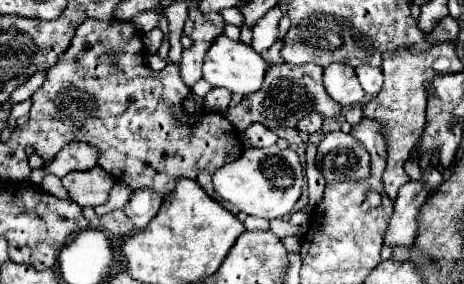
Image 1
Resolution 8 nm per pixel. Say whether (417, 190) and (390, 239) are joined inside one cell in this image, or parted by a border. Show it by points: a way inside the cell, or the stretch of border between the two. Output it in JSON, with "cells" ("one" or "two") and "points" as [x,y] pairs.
{"cells":"one","points":[[407,198]]}

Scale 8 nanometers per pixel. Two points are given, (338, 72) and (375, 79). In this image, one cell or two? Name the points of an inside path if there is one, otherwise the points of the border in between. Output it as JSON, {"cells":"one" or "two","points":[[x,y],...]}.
{"cells":"two","points":[[355,68],[356,78],[359,80],[360,86],[363,88],[363,91],[365,91],[366,94]]}

